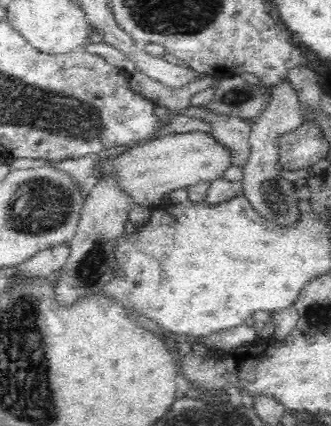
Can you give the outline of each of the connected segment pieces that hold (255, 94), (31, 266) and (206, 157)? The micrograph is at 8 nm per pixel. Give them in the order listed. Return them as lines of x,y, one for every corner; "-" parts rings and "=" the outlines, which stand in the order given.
238,72
235,76
228,76
219,82
214,98
208,104
204,104
202,110
209,110
211,114
217,116
218,114
234,116
256,123
270,98
272,98
272,87
262,84
250,85
239,76
=
63,243
59,246
40,251
36,256
32,256
26,262
16,267
16,274
24,274
26,279
46,278
56,270
66,264
67,257
70,256
68,244
=
204,132
160,136
138,148
128,150
118,160
110,160
98,166
98,174
104,176
116,172
120,176
122,191
130,195
133,203
154,207
162,204
163,196
178,188
188,188
200,182
212,182
221,177
231,168
232,151
221,146
216,138

